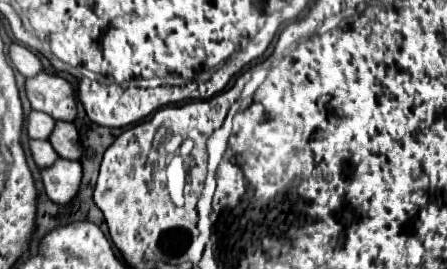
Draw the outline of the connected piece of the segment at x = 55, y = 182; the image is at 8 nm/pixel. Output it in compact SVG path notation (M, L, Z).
M57 158L53 166L41 168L41 178L47 196L57 204L67 204L79 190L81 182L81 164L77 160Z

